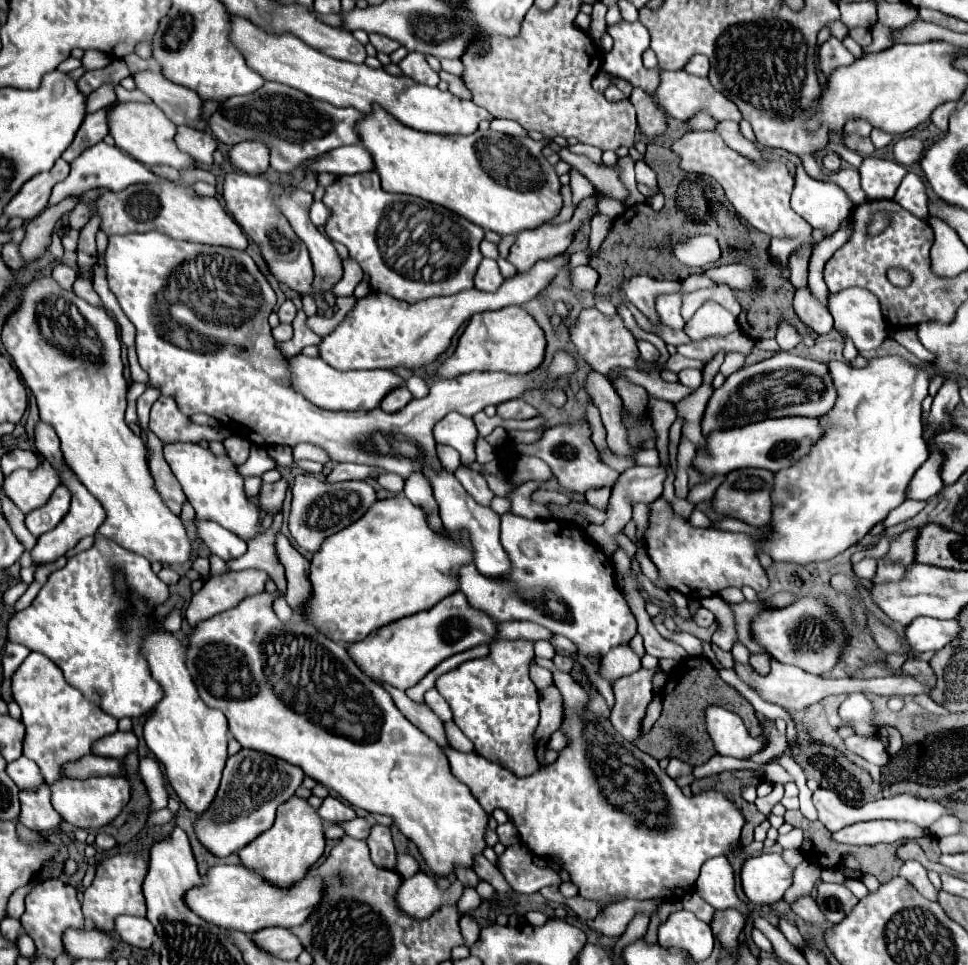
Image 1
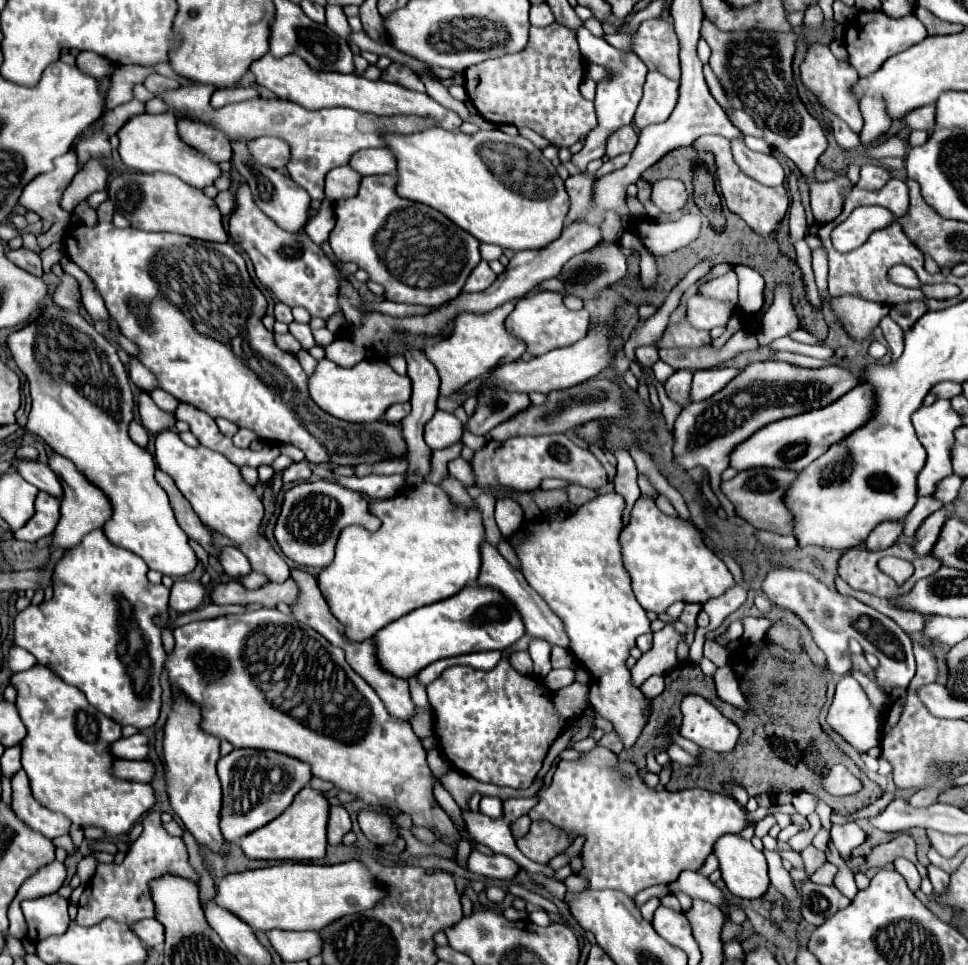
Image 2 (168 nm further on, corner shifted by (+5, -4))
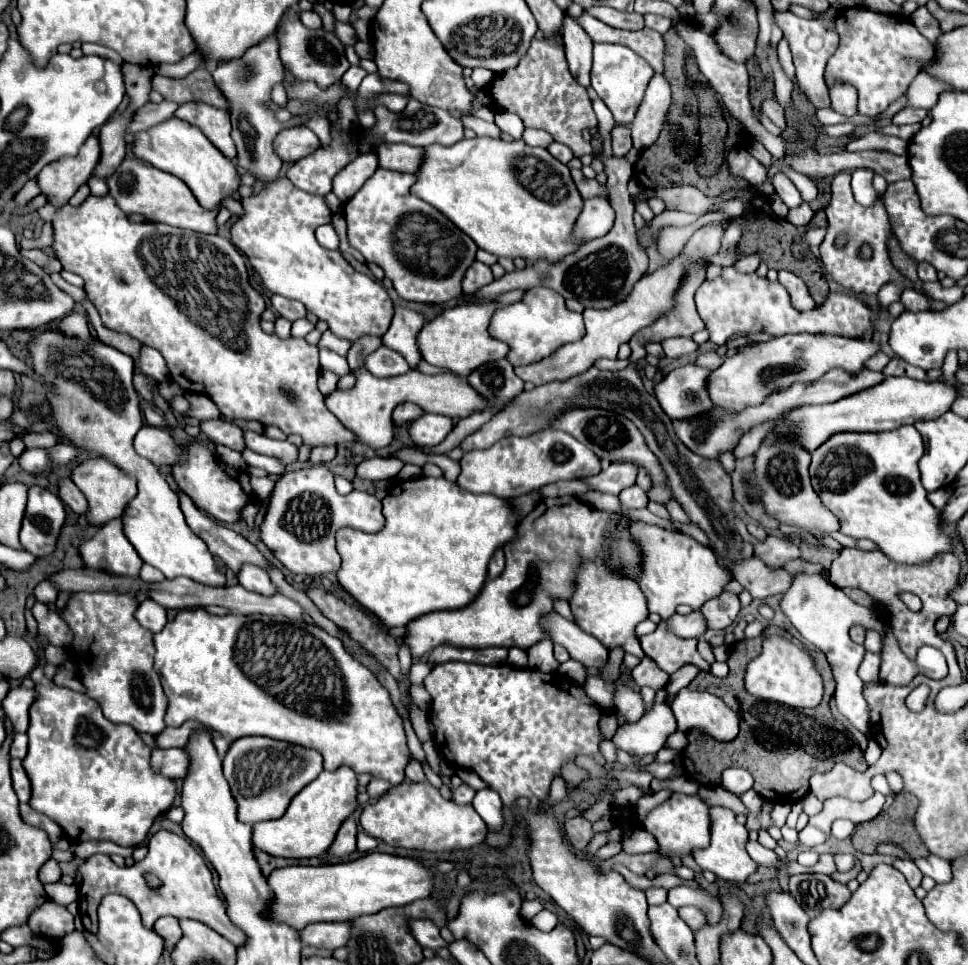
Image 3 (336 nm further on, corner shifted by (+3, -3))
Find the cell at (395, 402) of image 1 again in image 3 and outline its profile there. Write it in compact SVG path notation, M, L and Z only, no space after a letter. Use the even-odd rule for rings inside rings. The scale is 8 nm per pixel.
M405 402L405 404L399 404L399 406L393 410L393 422L395 422L397 426L403 426L403 424L407 424L407 422L411 422L411 420L421 418L423 414L425 414L425 412L423 412L421 406Z

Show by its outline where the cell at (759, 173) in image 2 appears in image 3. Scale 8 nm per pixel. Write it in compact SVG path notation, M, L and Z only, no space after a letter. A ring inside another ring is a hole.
M775 174L773 186L775 186L775 192L781 196L781 200L787 204L787 208L797 208L803 204L799 190L795 188L795 184L785 174Z

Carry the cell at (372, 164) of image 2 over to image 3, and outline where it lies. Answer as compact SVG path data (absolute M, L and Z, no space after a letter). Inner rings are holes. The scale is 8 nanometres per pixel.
M381 144L377 148L379 166L391 168L397 172L419 172L419 166L423 162L425 148L409 146L409 144Z

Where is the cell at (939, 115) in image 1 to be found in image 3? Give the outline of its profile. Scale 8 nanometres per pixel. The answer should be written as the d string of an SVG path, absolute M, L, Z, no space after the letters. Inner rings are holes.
M903 108L901 112L897 112L893 116L893 124L897 126L903 126L903 124L915 124L915 122L921 122L923 118L927 116L927 110L921 110L921 108Z

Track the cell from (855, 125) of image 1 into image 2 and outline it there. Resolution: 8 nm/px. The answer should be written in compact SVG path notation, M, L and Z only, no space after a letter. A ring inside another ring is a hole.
M813 45L801 65L801 79L805 87L817 97L819 103L823 103L833 115L837 115L841 121L845 121L855 133L861 133L863 129L863 115L859 111L857 99L851 95L851 85L859 79L855 67L847 65L847 61L839 61L829 47L825 45Z

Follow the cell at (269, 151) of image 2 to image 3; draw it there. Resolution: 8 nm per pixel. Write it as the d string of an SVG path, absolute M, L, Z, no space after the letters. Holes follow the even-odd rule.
M307 126L281 130L275 138L275 152L285 162L297 162L319 148L319 138Z

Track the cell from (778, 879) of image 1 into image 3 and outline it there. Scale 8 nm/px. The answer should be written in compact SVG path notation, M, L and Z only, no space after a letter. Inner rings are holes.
M711 806L709 820L711 820L711 842L707 848L701 848L701 850L697 848L691 852L695 862L701 866L701 870L709 870L727 882L745 882L747 876L751 876L751 872L755 872L755 868L757 868L757 864L749 858L749 854L745 850L747 828L741 826L735 820L735 814L723 806Z

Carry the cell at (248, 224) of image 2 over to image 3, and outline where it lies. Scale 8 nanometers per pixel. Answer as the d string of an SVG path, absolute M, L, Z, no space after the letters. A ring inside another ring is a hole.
M279 178L259 194L243 198L245 214L231 228L231 242L243 250L253 270L273 294L299 300L319 320L329 324L329 330L355 342L361 336L383 336L391 324L393 302L371 276L357 272L337 250L319 246L315 228L329 224L333 212L323 196L307 194L291 184L289 178Z

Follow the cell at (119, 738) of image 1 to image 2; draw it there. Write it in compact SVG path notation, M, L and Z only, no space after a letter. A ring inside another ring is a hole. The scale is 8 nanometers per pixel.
M135 733L131 737L121 737L111 745L111 753L119 759L145 759L149 753L147 737Z

